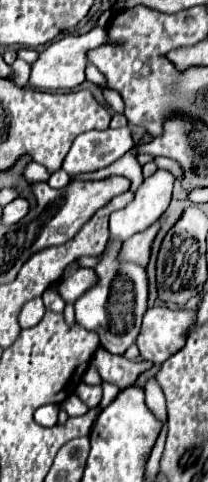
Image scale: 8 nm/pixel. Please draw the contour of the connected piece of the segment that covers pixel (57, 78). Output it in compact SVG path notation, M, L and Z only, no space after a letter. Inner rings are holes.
M95 27L93 31L79 35L79 37L63 37L55 43L51 43L41 55L39 59L33 63L31 69L31 79L29 85L37 87L37 89L73 89L77 85L81 85L85 81L85 67L87 67L87 51L95 49L99 45L111 43L107 37L107 29L105 27Z

